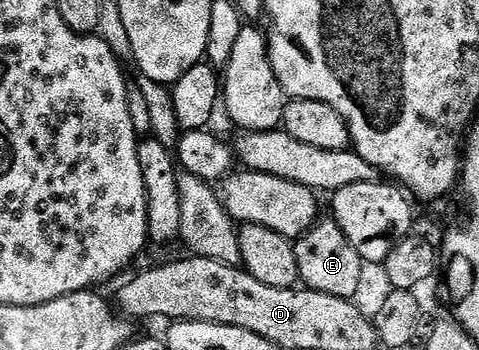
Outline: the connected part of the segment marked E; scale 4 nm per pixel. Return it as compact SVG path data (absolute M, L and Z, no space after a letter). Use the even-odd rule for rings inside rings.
M319 217L313 228L294 242L294 251L298 277L305 289L325 292L327 296L357 299L358 289L362 286L364 263L360 252L348 244L344 232L340 232L340 224L336 224L333 217Z

